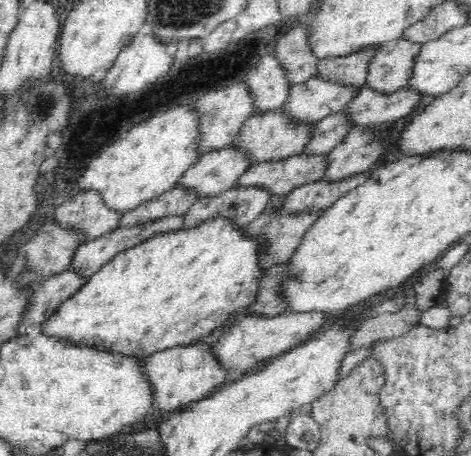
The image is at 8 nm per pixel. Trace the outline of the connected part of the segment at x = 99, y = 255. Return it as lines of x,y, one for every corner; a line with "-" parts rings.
186,212
157,217
134,226
119,226
105,235
100,235
97,239
84,243
78,249
71,267
83,269
86,276
90,277
118,253
143,243
156,233
178,230
184,225
186,225

